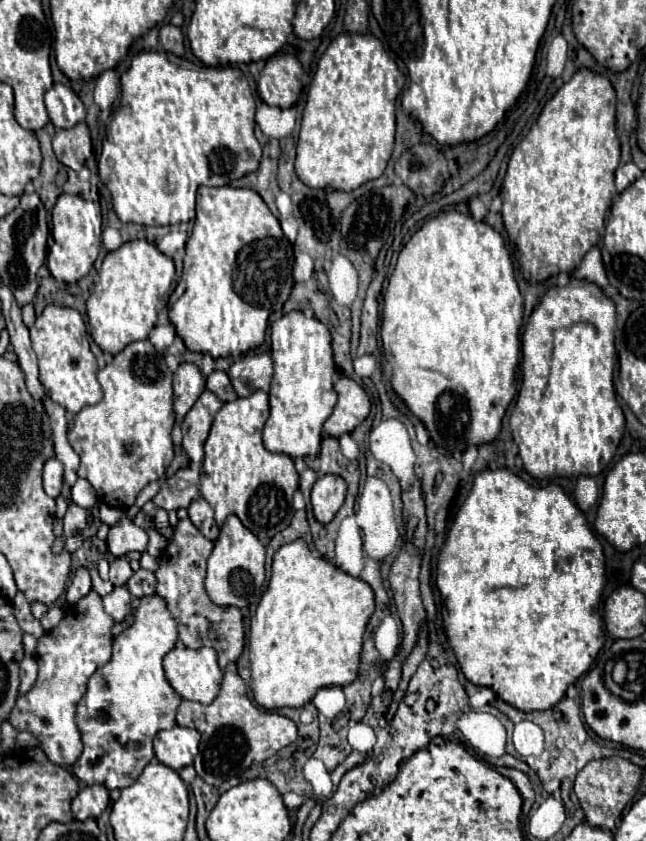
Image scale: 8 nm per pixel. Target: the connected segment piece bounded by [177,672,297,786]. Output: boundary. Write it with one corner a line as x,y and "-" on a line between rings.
237,672
223,674
221,692
213,702
215,704
203,706
183,700
177,710
177,724
195,728
201,734
199,752
203,756
203,780
213,786
221,786
225,780
247,770
253,762
263,762
297,740
297,726
293,720
251,704
245,682

